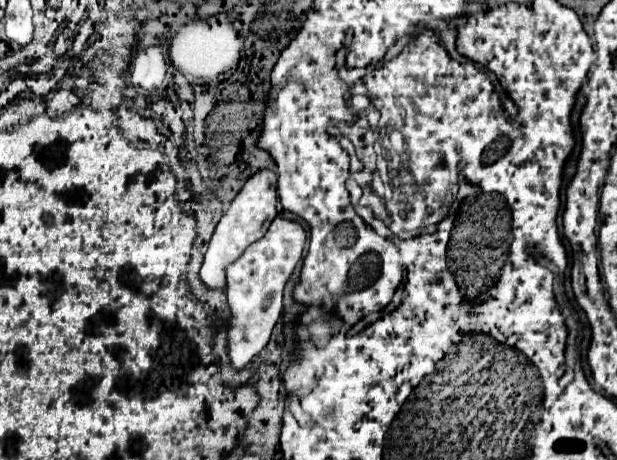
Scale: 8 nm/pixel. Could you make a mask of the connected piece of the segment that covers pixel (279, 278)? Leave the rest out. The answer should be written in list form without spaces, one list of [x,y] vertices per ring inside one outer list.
[[[277,215],[277,219],[271,223],[271,227],[267,229],[267,235],[263,235],[263,239],[255,241],[251,247],[247,247],[247,251],[227,267],[227,303],[231,309],[231,321],[229,321],[229,357],[233,367],[243,369],[269,341],[271,331],[277,323],[277,319],[281,317],[281,309],[283,309],[283,289],[295,269],[295,265],[301,259],[303,253],[303,245],[305,245],[305,229],[301,227],[301,223],[285,219],[281,215]]]

